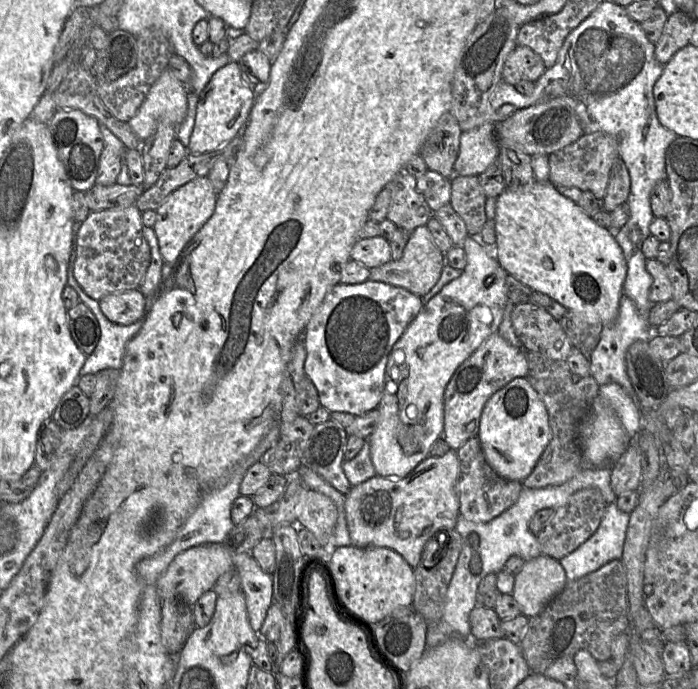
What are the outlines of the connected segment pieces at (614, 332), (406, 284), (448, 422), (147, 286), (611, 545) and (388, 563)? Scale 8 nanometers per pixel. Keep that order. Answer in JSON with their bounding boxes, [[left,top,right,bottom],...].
[[588,294,656,403],[369,225,445,297],[442,332,526,451],[139,225,164,298],[559,501,629,583],[328,546,415,624]]

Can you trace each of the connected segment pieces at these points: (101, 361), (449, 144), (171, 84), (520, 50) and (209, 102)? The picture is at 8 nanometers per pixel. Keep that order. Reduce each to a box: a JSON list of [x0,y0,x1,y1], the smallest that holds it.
[[67,244,145,376],[419,112,462,179],[128,68,187,142],[502,45,545,86],[188,61,257,154]]

